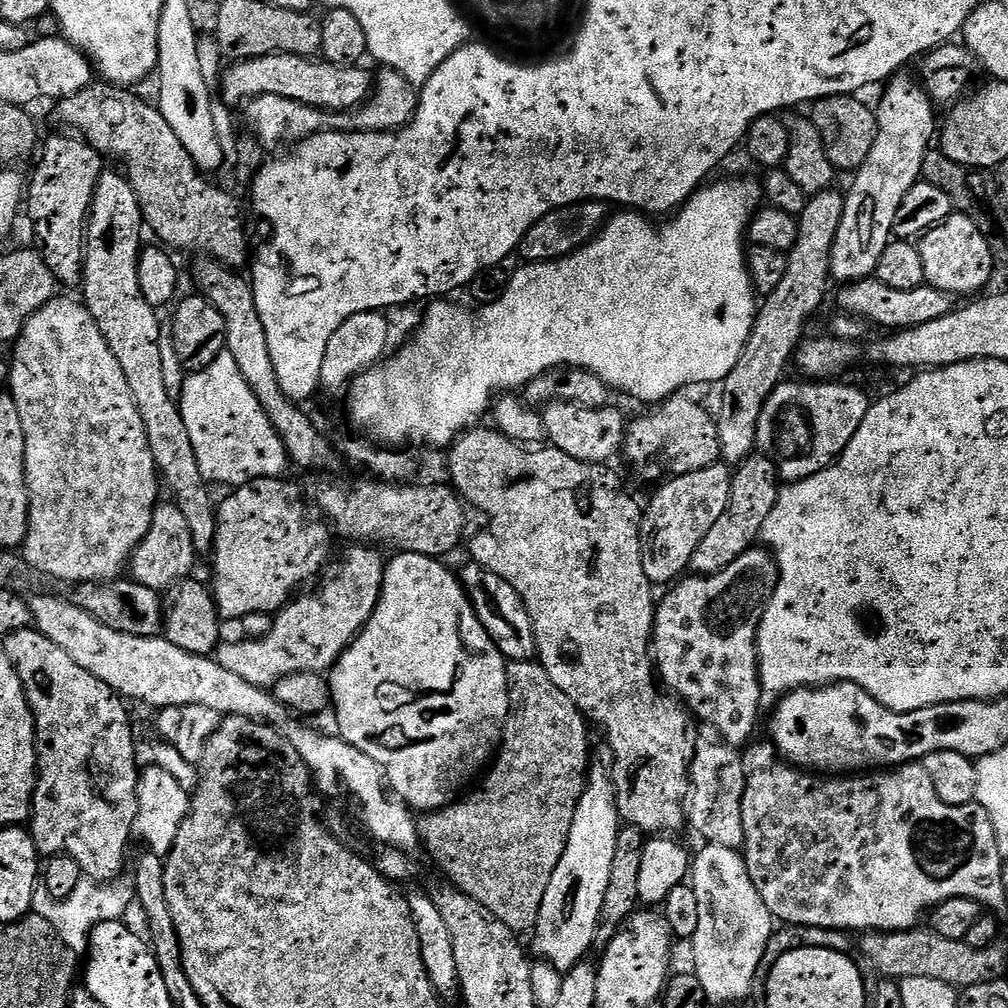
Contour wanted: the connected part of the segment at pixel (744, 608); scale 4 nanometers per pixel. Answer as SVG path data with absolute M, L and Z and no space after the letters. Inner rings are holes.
M753 546L747 548L730 566L714 574L713 576L689 575L681 579L675 586L669 587L663 601L656 605L656 625L652 631L652 651L654 653L654 667L662 681L663 687L669 693L675 694L682 701L685 708L692 713L693 717L704 720L716 720L715 727L727 743L733 746L744 746L753 739L756 732L756 719L760 716L760 696L762 689L760 687L760 659L756 653L756 635L760 629L760 620L764 617L764 608L768 600L774 594L776 583L780 580L780 567L776 564L776 558L771 551L764 546Z

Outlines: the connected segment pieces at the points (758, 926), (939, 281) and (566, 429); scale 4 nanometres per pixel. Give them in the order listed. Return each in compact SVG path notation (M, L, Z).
M711 842L703 845L700 853L695 853L690 864L690 883L694 894L698 894L698 930L692 935L692 964L695 976L702 982L705 996L713 1005L732 1004L744 1000L752 992L752 983L760 972L760 963L768 952L772 940L774 917L762 902L762 894L754 886L748 873L743 855L735 848L718 846Z
M953 214L946 217L942 223L935 224L930 231L925 232L923 236L919 237L918 247L922 254L922 270L924 271L927 287L937 288L939 292L946 292L953 298L959 298L959 296L968 298L973 294L979 293L981 290L984 290L979 290L979 288L987 286L992 272L994 276L992 245L989 244L988 239L984 237L982 230L971 216Z
M565 400L547 405L542 412L547 443L562 450L562 454L570 454L570 458L578 458L578 462L608 464L611 456L623 449L626 431L626 419L618 409L612 407L586 408L583 404L567 404Z

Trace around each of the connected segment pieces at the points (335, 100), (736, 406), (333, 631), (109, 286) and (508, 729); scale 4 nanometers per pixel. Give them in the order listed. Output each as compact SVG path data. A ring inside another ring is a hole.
M266 54L262 58L237 60L224 72L224 94L222 100L229 106L243 105L255 100L258 96L281 96L290 98L294 102L302 102L311 108L321 108L323 112L351 112L359 108L369 96L374 87L373 73L368 73L364 66L338 66L329 64L323 58L309 58L294 54Z
M829 190L805 199L804 209L798 212L800 233L788 253L786 274L778 290L763 297L752 333L744 343L742 354L722 382L724 397L720 400L720 412L716 416L720 455L723 463L739 466L757 451L756 431L762 406L767 402L777 384L781 383L784 367L795 357L797 348L805 339L804 323L824 304L832 274L832 247L838 234L838 226L844 213L843 191Z
M352 546L341 558L336 577L325 588L317 592L305 591L289 599L275 613L272 629L266 635L241 639L241 644L221 643L214 659L231 673L267 690L286 678L286 674L327 673L338 657L352 645L378 606L386 560L376 552L379 551L372 546Z
M101 171L84 230L82 303L102 332L102 338L106 338L114 358L118 358L122 374L126 374L126 386L130 386L134 406L138 406L138 414L142 414L142 426L146 426L146 442L150 442L156 471L162 477L163 487L165 484L172 491L171 503L182 510L182 518L186 518L186 526L190 526L190 538L197 553L208 554L216 536L216 508L208 493L209 485L198 466L198 458L194 458L194 446L190 446L190 434L186 434L180 405L167 393L165 379L162 378L156 309L142 298L142 290L138 286L142 247L140 228L140 203L127 175Z
M532 660L511 661L508 664L508 687L510 689L508 693L508 721L504 723L502 743L494 763L487 769L489 772L488 777L484 780L484 785L477 792L470 793L465 800L457 799L455 802L449 803L446 808L437 808L435 812L421 815L418 820L418 831L423 848L428 850L433 860L452 879L449 881L470 898L482 902L482 906L486 906L486 910L493 912L499 920L506 922L506 926L510 926L512 932L520 934L523 933L524 928L524 912L535 914L540 908L544 897L544 888L548 884L550 874L554 874L554 866L558 859L556 840L567 841L570 834L570 822L574 822L576 803L584 793L584 785L590 771L590 759L588 760L588 728L590 729L590 724L584 713L576 709L576 704L570 702L570 698L566 694L562 694L562 690L558 690L558 686L554 686L550 674L546 674L546 670L539 662Z

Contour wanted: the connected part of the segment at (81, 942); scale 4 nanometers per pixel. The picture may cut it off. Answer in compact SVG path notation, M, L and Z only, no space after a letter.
M130 872L121 873L109 882L83 881L74 888L69 898L59 901L52 899L44 882L40 880L36 883L34 896L31 899L31 913L46 918L64 944L74 954L82 954L87 951L88 940L93 929L102 922L123 919L136 899L135 878Z

